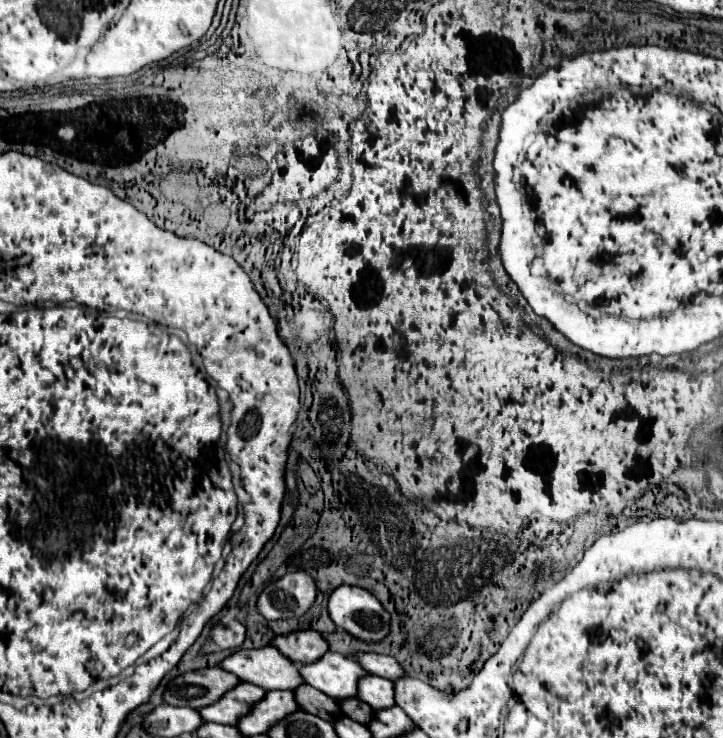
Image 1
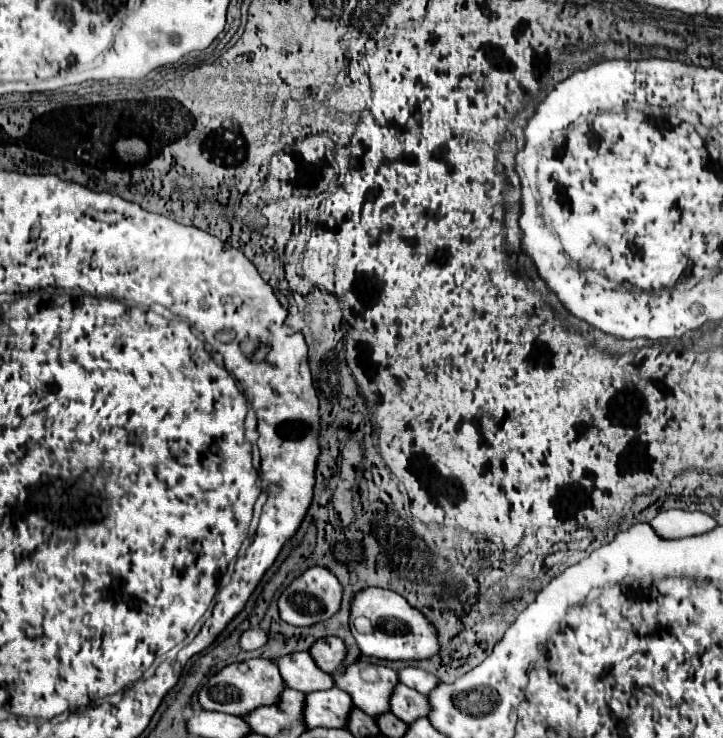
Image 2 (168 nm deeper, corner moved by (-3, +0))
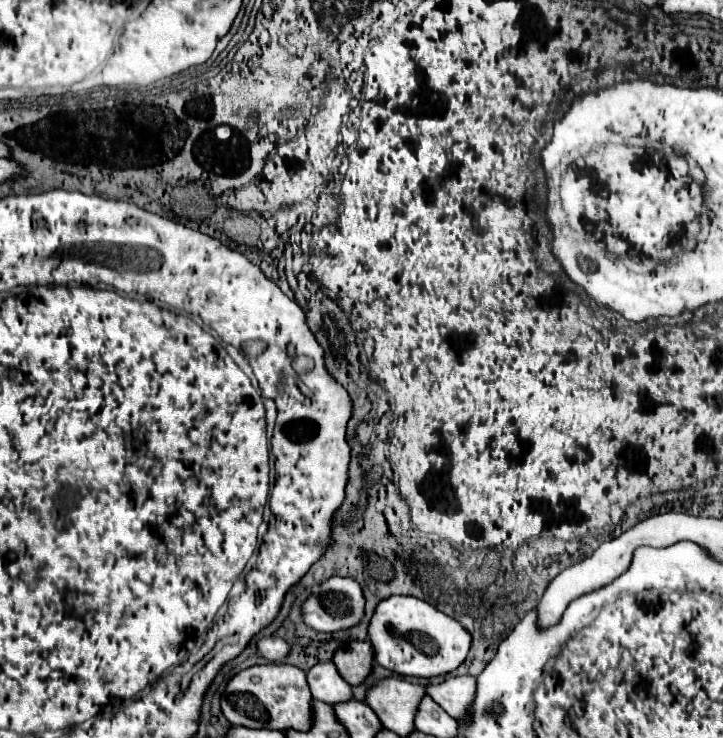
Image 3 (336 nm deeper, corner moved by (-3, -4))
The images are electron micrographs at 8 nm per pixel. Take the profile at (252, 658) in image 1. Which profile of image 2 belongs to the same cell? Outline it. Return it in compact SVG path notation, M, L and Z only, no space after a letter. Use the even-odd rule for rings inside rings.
M295 652L283 658L275 660L279 664L281 676L285 684L299 692L317 692L317 690L329 690L335 686L335 680L331 674L323 672L315 660L311 660L309 652Z

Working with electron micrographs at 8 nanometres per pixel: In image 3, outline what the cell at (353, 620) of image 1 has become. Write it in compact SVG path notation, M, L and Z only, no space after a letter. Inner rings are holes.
M389 596L375 606L369 628L373 660L401 676L433 678L455 670L471 646L469 632L451 616L413 596Z

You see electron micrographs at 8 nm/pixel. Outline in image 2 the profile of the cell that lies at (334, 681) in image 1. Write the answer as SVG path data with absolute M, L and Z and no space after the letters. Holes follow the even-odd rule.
M357 662L357 664L351 664L347 666L347 670L343 672L343 668L337 672L335 676L335 684L343 690L347 690L355 702L357 708L361 708L363 712L367 712L369 716L381 716L383 712L391 712L391 688L397 688L399 684L399 676L397 676L397 670L393 668L387 668L387 666L373 666L373 664L367 664L367 662Z

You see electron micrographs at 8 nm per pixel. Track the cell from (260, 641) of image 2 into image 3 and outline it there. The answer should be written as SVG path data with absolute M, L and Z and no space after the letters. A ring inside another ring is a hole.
M273 636L261 638L257 642L257 652L271 662L281 662L287 656L287 644L281 638L273 638Z

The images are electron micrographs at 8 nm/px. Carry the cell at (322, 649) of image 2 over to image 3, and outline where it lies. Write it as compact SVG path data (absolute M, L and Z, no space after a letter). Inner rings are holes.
M355 640L355 642L341 646L333 654L333 664L337 666L337 672L341 674L341 678L349 682L351 686L363 682L373 664L371 644L367 640L365 642Z

